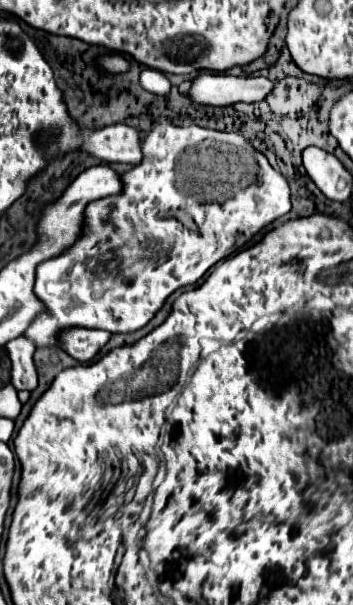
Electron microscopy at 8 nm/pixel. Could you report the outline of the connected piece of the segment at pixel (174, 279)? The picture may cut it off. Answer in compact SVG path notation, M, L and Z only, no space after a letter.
M155 124L151 128L151 132L147 134L147 138L143 140L143 162L135 168L131 168L127 174L123 174L123 192L121 196L111 196L111 198L103 198L97 202L91 202L85 210L85 226L83 226L83 236L61 256L51 258L43 264L39 264L37 268L37 280L35 280L35 294L39 300L45 302L45 306L49 308L49 314L43 312L35 318L35 322L29 326L29 330L25 332L27 338L31 338L37 346L57 346L55 334L63 328L69 326L83 326L83 328L99 328L99 330L107 330L111 334L115 332L135 332L139 328L143 328L163 306L163 302L167 300L167 296L171 296L177 288L195 284L213 264L217 264L219 260L231 256L235 250L243 248L261 228L269 226L275 218L287 214L291 210L291 202L289 202L289 184L287 180L271 168L271 164L267 162L267 158L257 152L243 136L239 134L231 134L231 132L219 132L219 130L207 130L207 128L199 128L199 126L187 126L187 128L179 128L173 124Z

